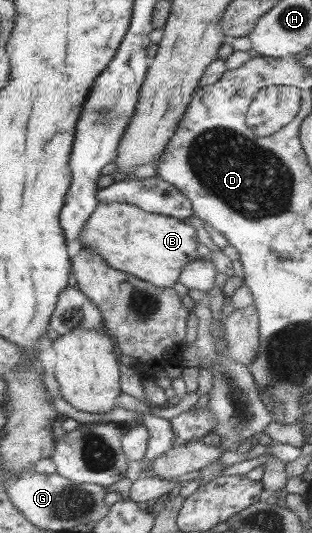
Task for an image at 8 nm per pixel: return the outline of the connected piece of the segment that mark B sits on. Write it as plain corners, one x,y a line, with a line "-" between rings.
100,201
90,215
84,229
80,231
78,240
83,248
92,250
107,266
120,270
122,272
134,275
136,278
152,283
156,287
170,288
176,282
182,273
182,268
189,262
194,262
201,257
197,248
199,245
196,229
189,221
180,220
163,214
151,213
142,210
130,203

